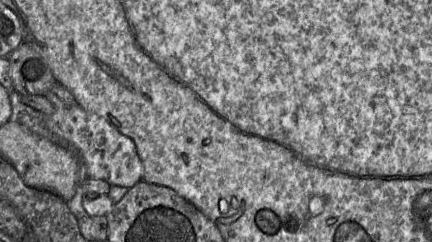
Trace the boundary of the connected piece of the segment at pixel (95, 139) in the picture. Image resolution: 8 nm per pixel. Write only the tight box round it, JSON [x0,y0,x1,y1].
[44,104,143,190]

